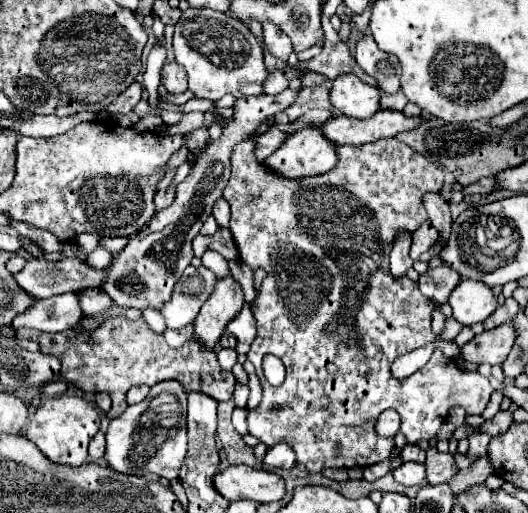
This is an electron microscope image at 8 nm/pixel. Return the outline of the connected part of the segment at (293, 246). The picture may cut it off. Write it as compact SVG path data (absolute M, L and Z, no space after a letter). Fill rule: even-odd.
M252 139L234 147L232 175L222 195L232 209L230 231L240 249L240 259L252 269L262 267L268 273L252 305L258 333L248 361L256 367L264 397L258 407L248 411L250 435L268 447L288 443L296 453L296 461L302 463L308 473L322 473L328 467L364 469L388 459L394 449L394 439L382 439L374 433L376 417L386 409L398 411L402 419L400 433L406 435L412 445L436 437L452 407L462 407L466 415L482 415L494 391L490 381L478 373L450 365L448 359L444 361L444 353L438 347L416 375L398 381L390 373L390 365L396 357L436 341L436 333L432 331L434 303L420 293L416 281L392 277L388 253L396 229L418 229L428 219L422 207L422 195L426 191L440 191L444 181L442 169L398 139L380 139L358 147L340 147L338 163L332 171L320 177L290 181L274 177L274 173L254 159L252 149ZM268 353L276 355L286 367L286 379L280 387L272 387L264 377L262 359L258 357Z

